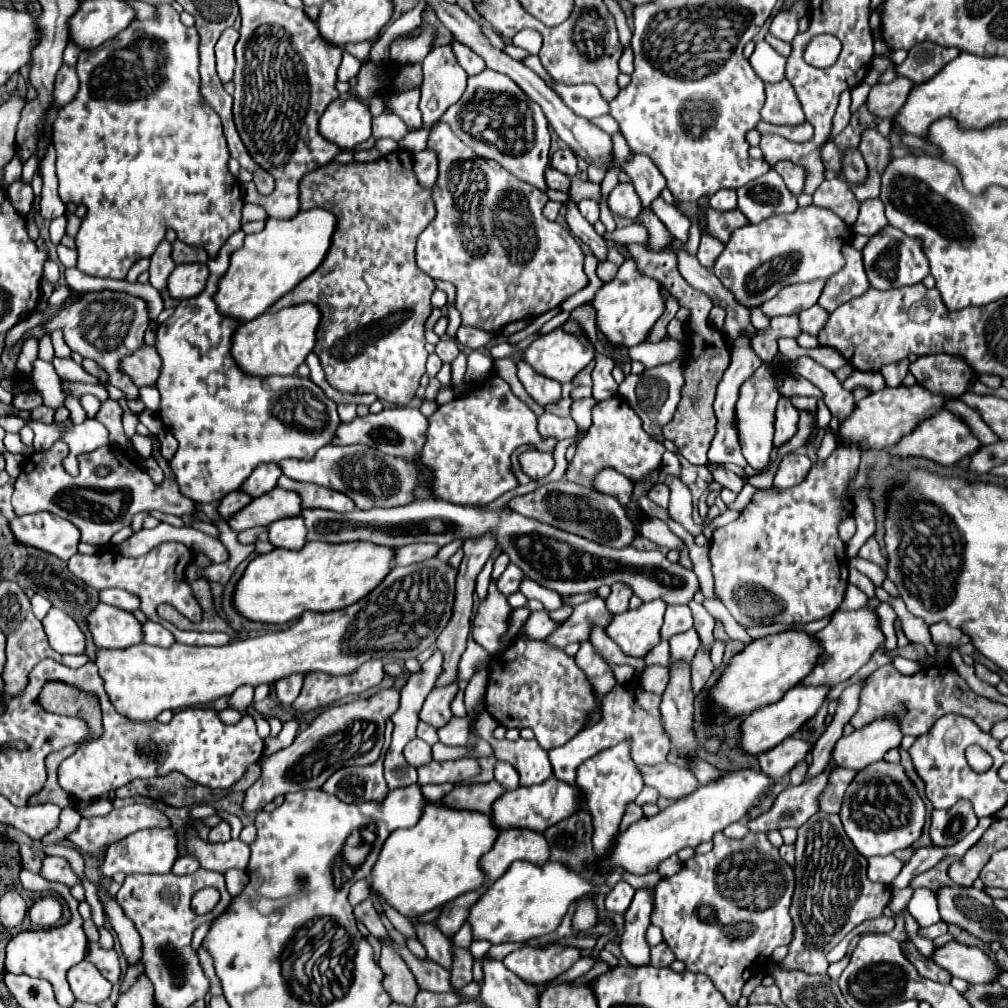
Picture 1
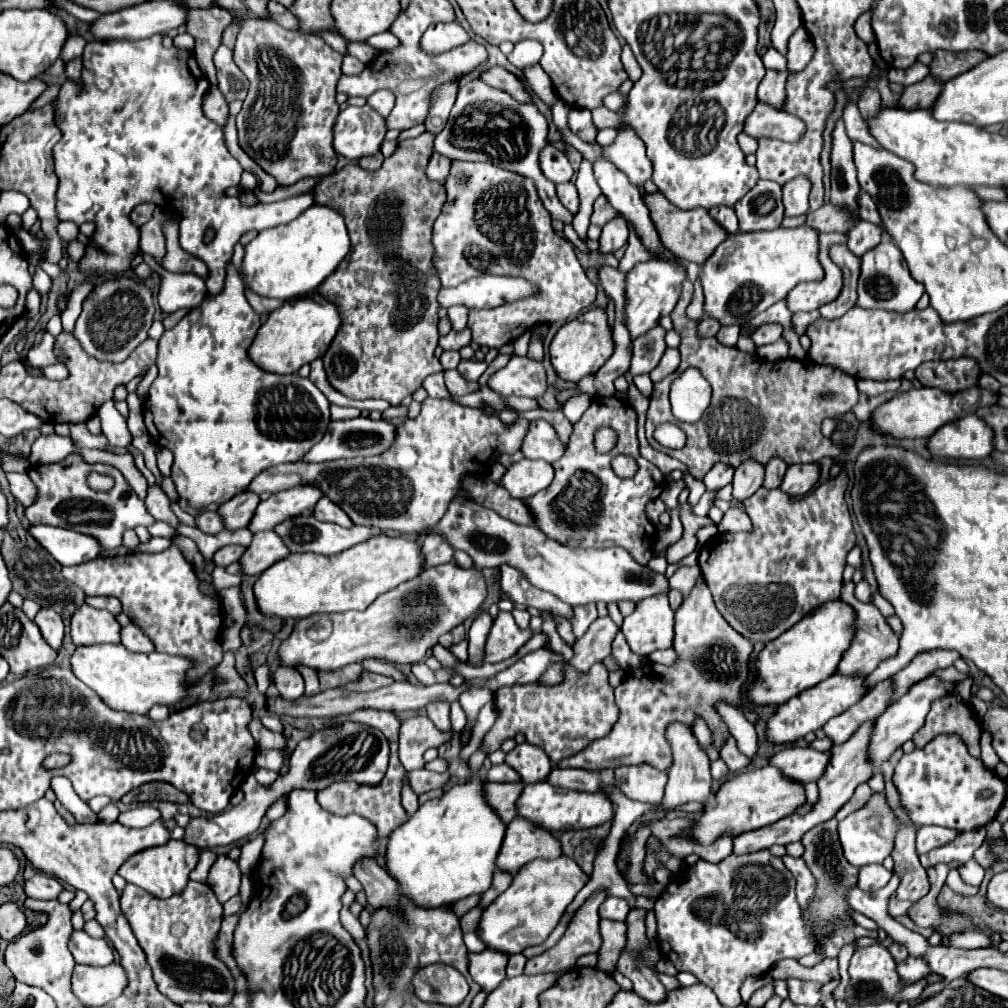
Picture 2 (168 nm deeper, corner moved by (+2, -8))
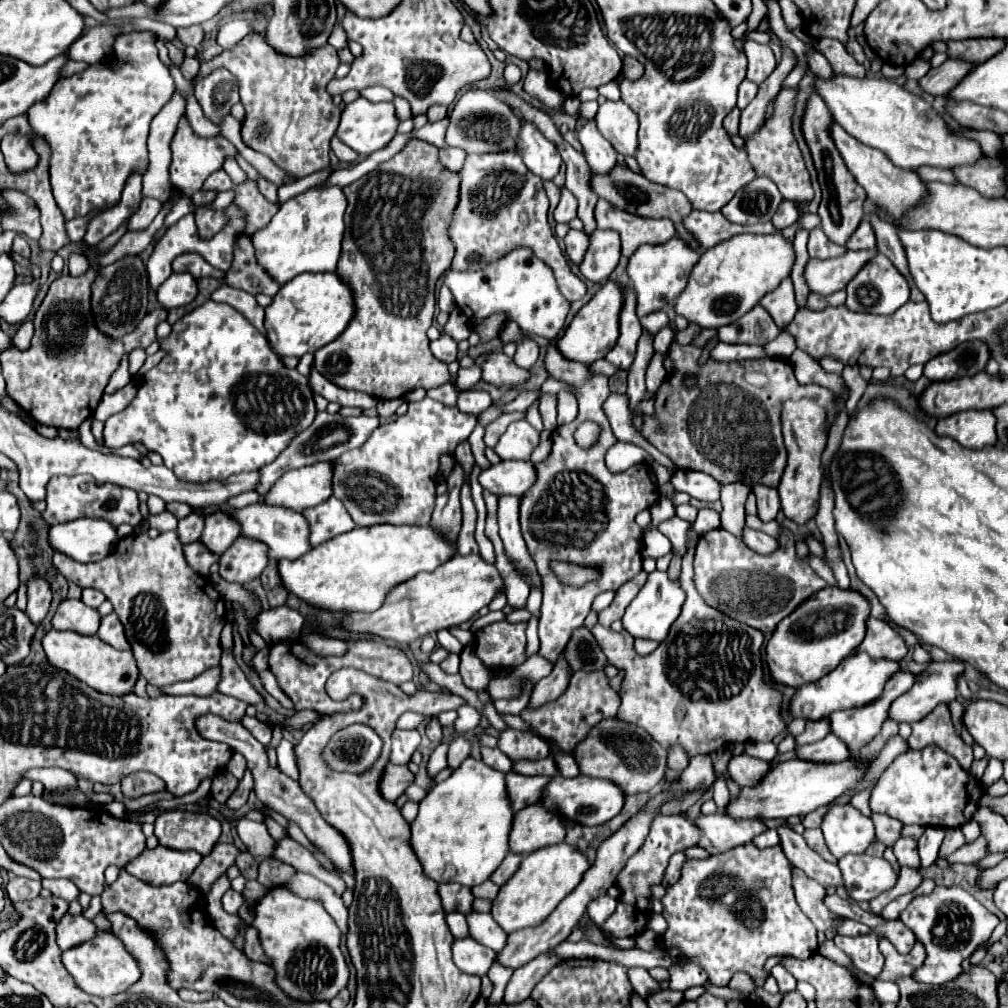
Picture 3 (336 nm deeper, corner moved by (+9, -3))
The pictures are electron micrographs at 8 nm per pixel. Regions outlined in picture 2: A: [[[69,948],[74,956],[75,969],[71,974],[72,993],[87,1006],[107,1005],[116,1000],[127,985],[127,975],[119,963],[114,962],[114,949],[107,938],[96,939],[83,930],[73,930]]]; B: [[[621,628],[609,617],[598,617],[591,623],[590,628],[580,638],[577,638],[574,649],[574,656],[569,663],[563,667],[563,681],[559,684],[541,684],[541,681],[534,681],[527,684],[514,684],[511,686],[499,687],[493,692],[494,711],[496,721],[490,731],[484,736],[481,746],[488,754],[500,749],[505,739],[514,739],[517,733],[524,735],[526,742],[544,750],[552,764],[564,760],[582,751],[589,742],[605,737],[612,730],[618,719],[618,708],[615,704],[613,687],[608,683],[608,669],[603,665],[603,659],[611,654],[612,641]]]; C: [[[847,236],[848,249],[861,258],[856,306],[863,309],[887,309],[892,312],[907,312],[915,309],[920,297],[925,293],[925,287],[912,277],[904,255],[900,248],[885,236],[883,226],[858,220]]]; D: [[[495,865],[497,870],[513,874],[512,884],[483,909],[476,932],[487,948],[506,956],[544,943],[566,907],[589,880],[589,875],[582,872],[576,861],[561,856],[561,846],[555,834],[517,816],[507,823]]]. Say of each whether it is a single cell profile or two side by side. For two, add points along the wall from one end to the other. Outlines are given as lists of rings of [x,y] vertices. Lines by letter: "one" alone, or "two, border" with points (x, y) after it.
A: two, border (113, 962), (106, 965), (77, 964)
B: two, border (601, 662), (596, 662), (586, 671), (581, 671), (568, 664)
C: two, border (884, 235), (875, 246), (867, 250), (860, 257)
D: two, border (560, 856), (550, 859), (536, 858), (524, 864), (513, 874)

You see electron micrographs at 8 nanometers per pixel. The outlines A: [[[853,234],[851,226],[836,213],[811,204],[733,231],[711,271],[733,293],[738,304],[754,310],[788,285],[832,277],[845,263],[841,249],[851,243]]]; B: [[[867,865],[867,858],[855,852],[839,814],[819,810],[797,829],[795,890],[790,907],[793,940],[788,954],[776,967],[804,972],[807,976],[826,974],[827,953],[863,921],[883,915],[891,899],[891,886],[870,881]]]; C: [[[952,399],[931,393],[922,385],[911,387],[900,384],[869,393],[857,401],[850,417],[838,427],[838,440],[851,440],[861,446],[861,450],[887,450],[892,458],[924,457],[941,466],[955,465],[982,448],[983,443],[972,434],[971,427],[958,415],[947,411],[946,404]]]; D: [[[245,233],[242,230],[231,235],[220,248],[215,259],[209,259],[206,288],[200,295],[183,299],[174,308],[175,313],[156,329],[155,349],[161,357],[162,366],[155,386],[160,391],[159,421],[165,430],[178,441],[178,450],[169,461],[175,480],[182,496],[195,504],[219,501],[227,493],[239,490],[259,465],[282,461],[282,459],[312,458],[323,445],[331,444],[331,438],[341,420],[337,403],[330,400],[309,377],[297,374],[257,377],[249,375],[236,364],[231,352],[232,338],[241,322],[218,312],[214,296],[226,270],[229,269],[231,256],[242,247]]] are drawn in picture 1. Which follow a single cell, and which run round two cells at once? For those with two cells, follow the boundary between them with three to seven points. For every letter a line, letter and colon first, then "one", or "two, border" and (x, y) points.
A: one
B: one
C: two, border (944, 407), (933, 416), (922, 420), (891, 447), (886, 449)
D: one

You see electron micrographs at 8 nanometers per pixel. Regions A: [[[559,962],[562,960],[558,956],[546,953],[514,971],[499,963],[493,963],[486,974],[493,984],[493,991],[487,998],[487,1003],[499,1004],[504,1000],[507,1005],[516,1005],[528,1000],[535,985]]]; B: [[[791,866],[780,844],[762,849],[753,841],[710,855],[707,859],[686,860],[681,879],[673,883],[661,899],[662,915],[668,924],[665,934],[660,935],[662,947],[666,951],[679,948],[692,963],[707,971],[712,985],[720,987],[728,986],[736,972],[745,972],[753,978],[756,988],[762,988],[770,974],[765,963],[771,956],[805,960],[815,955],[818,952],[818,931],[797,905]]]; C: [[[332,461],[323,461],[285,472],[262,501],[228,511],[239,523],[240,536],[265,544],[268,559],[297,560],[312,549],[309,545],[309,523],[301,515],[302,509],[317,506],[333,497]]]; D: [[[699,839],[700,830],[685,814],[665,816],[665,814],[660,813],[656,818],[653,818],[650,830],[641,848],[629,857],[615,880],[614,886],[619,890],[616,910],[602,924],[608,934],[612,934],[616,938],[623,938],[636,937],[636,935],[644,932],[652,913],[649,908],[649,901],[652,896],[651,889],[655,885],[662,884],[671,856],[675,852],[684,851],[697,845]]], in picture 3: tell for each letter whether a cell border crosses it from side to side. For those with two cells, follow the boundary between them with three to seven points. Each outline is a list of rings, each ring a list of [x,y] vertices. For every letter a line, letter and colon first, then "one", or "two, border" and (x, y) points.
A: two, border (513, 971), (503, 990), (503, 999)
B: one
C: two, border (263, 501), (284, 505), (299, 513)
D: one

